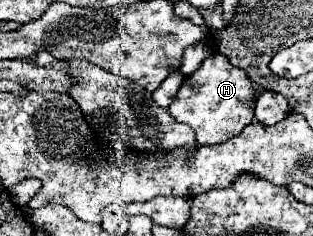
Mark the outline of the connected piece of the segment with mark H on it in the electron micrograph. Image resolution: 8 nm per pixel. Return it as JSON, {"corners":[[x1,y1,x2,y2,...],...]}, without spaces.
{"corners":[[214,53,212,57,204,59,192,75,186,77,170,103,168,113,176,121,192,127,198,145,216,145,230,137,236,137,246,125,252,123,254,103,256,99,252,95,248,75,242,69,230,65,226,55]]}

